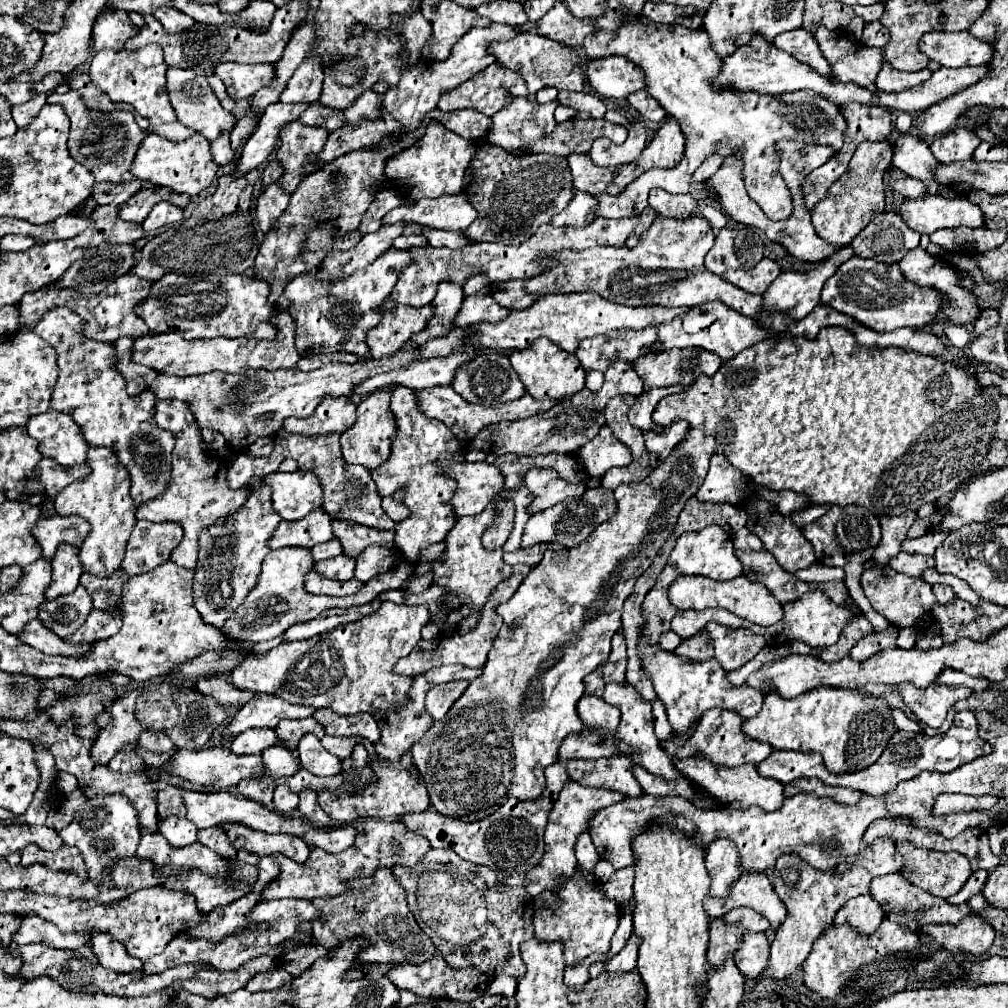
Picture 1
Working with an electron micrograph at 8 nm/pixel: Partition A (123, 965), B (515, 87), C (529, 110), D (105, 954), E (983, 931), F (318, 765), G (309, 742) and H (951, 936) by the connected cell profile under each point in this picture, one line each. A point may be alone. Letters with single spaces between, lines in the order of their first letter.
A D
B
C
E H
F G

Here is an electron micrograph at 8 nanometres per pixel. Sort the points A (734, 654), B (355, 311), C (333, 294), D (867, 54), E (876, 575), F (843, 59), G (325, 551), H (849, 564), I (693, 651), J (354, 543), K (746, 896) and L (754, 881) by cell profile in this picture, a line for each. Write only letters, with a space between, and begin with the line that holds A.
A
B C
D F
E
G
H
I
J
K L

